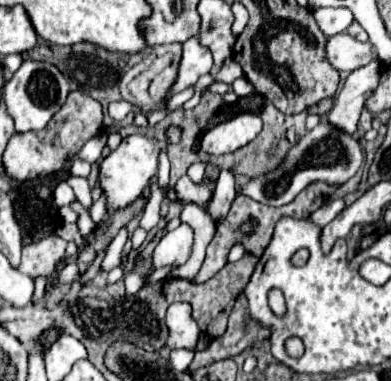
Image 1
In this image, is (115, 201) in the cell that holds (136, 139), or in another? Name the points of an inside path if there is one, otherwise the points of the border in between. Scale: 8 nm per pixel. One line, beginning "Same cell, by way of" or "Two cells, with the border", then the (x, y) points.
Same cell, by way of (128, 170)

